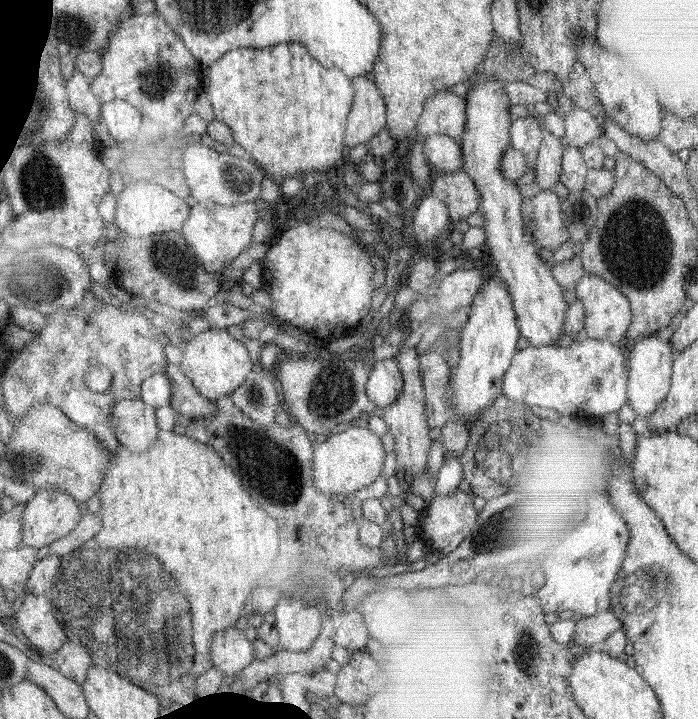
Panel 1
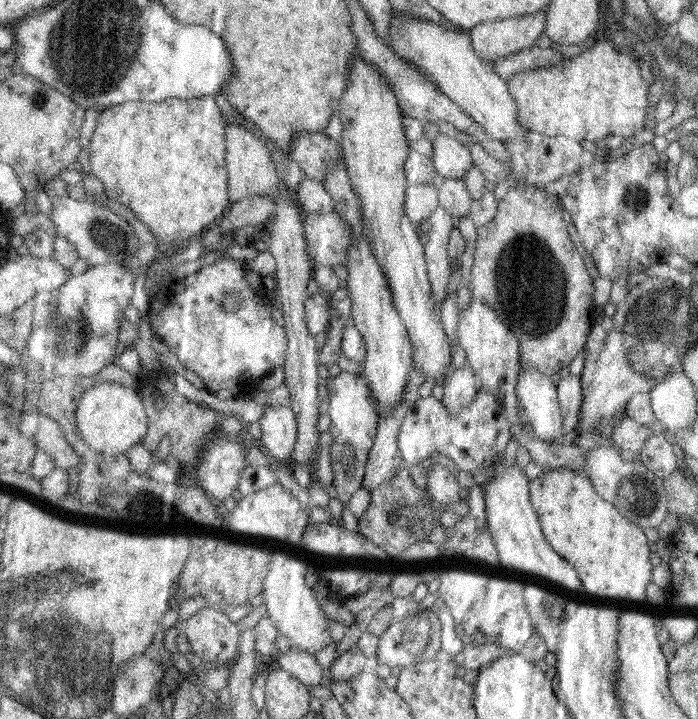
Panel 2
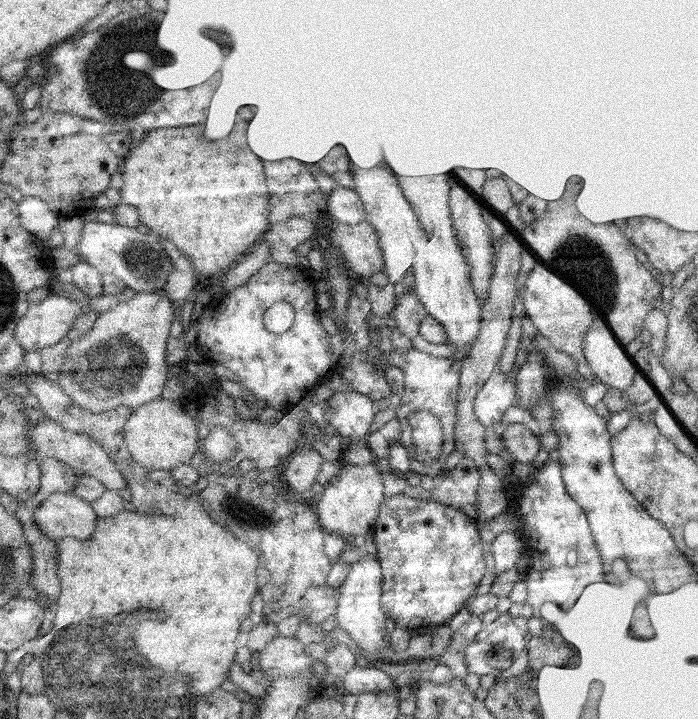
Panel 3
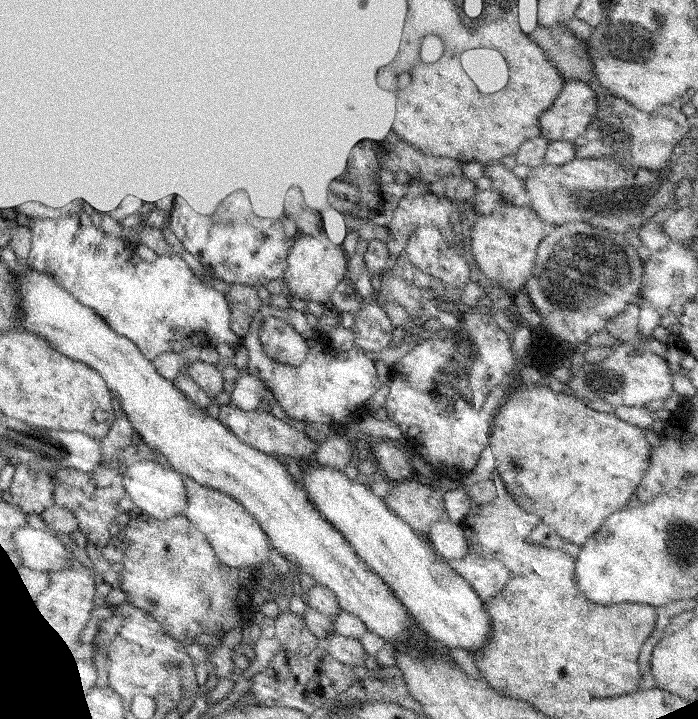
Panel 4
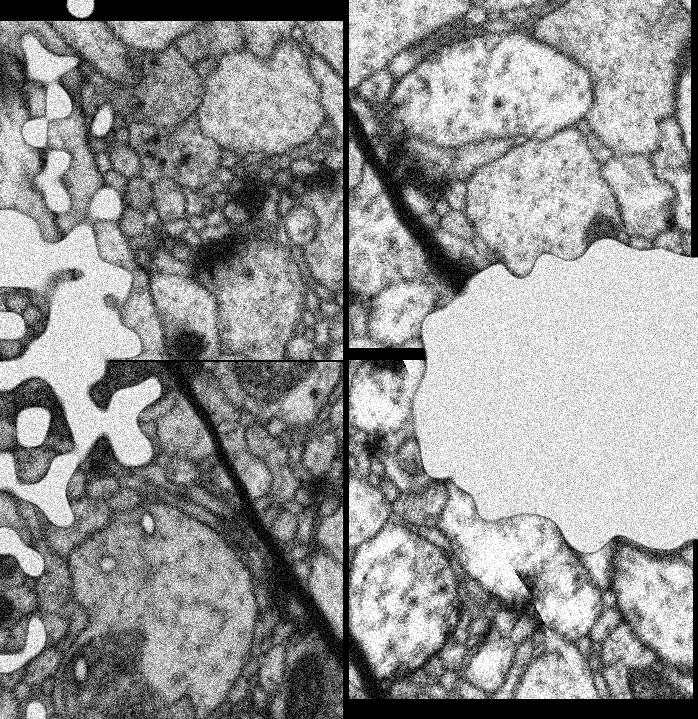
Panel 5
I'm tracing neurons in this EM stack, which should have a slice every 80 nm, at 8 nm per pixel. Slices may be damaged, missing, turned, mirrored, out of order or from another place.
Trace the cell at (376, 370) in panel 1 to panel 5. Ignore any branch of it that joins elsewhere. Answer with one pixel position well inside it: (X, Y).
(319, 450)

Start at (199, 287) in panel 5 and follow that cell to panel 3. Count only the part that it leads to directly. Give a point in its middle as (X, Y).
(552, 301)

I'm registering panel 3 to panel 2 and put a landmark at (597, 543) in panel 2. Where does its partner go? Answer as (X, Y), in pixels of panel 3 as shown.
(686, 499)

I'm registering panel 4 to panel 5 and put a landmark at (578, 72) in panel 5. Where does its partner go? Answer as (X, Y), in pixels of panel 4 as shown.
(606, 593)

